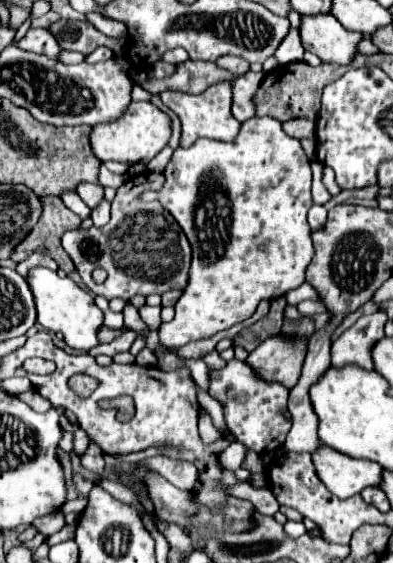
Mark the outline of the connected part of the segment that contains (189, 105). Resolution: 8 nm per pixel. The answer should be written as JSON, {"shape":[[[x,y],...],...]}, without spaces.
{"shape":[[[218,82],[210,86],[208,90],[204,90],[202,94],[184,94],[184,92],[168,90],[168,92],[162,92],[160,98],[182,120],[182,140],[180,140],[182,148],[192,146],[198,138],[230,142],[240,132],[242,124],[230,112],[230,106],[232,106],[232,84],[230,82]]]}

